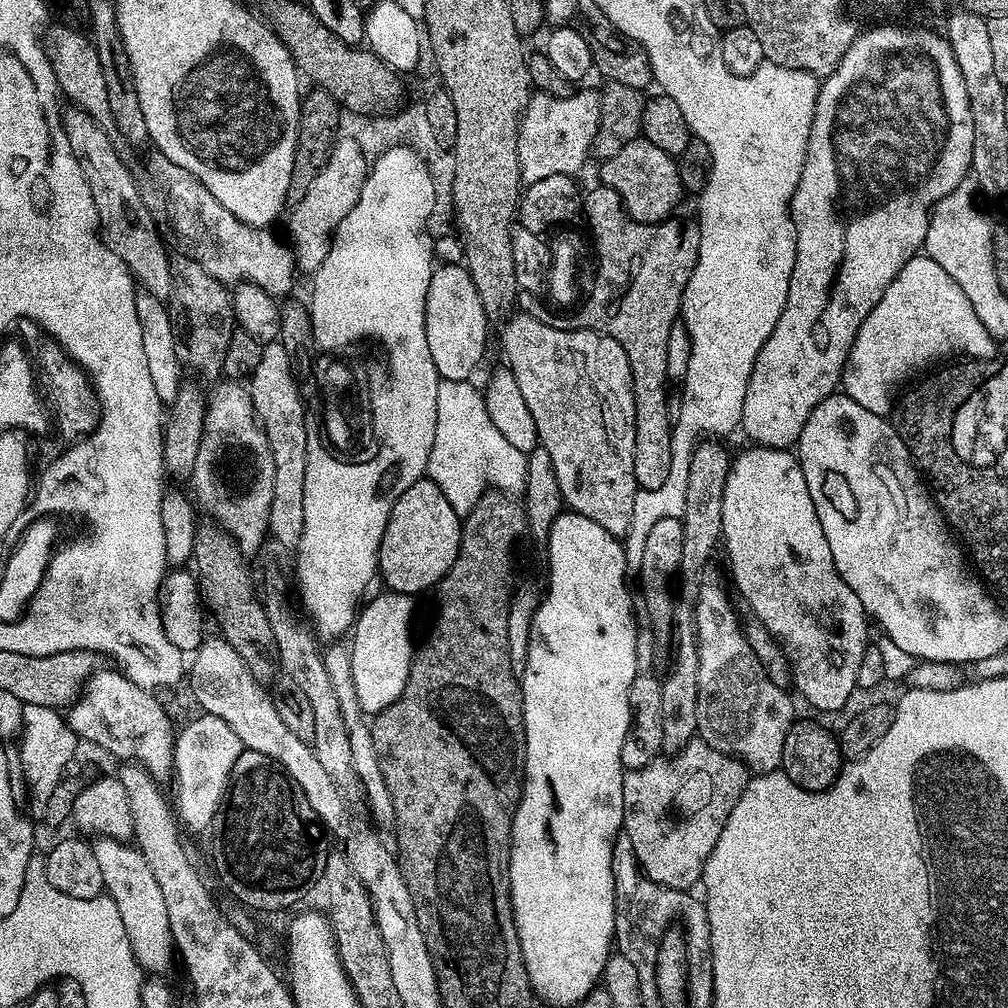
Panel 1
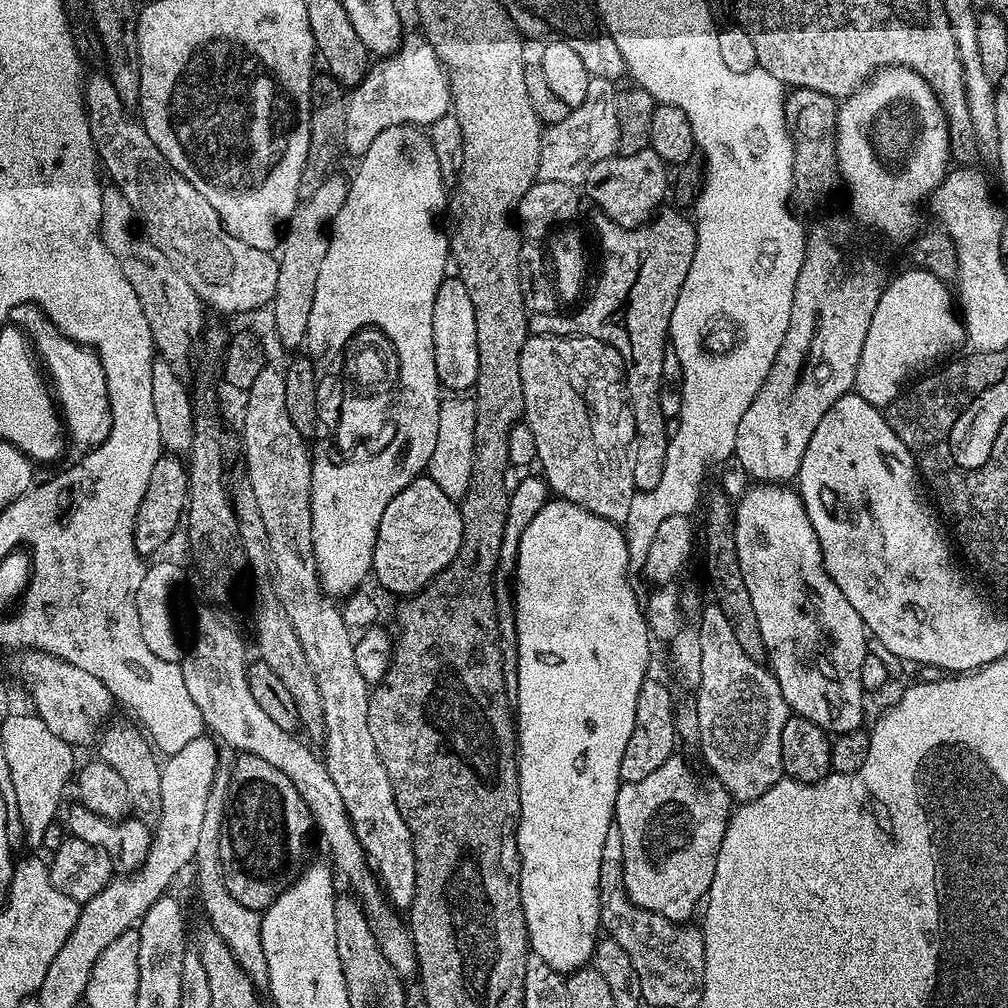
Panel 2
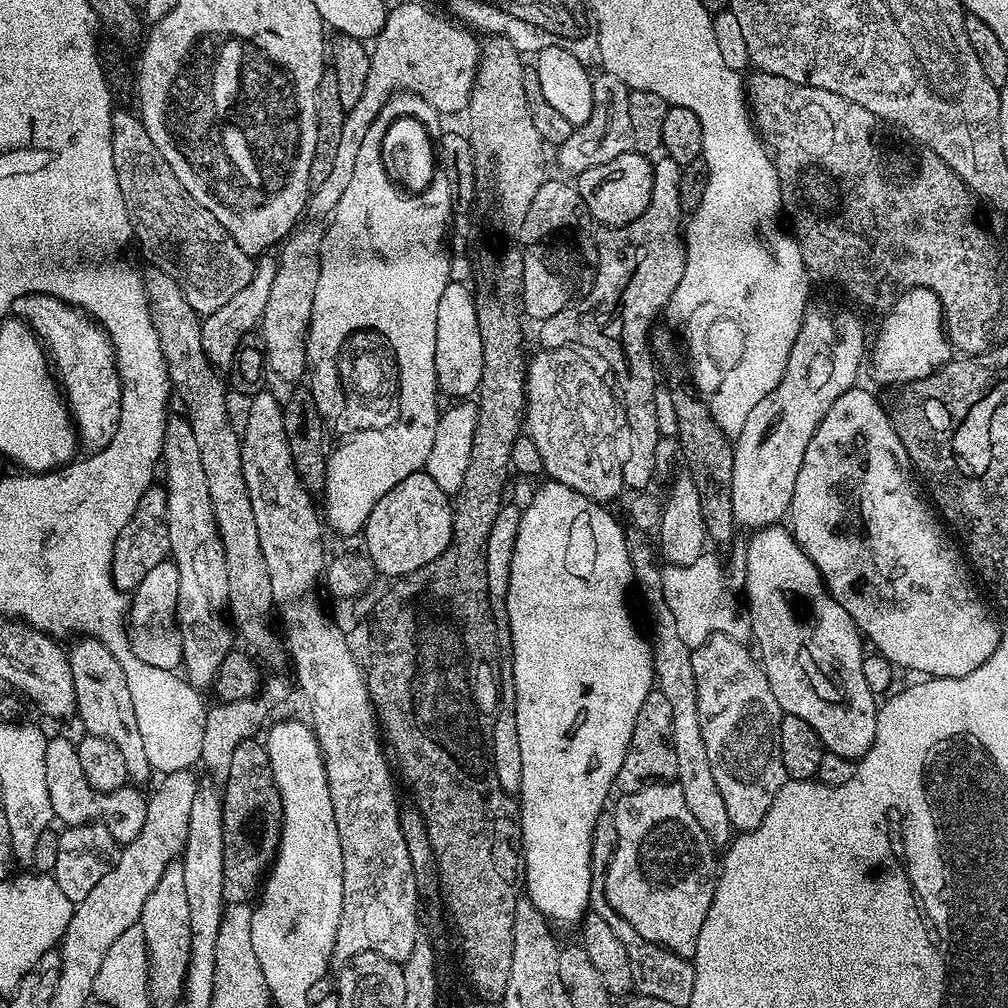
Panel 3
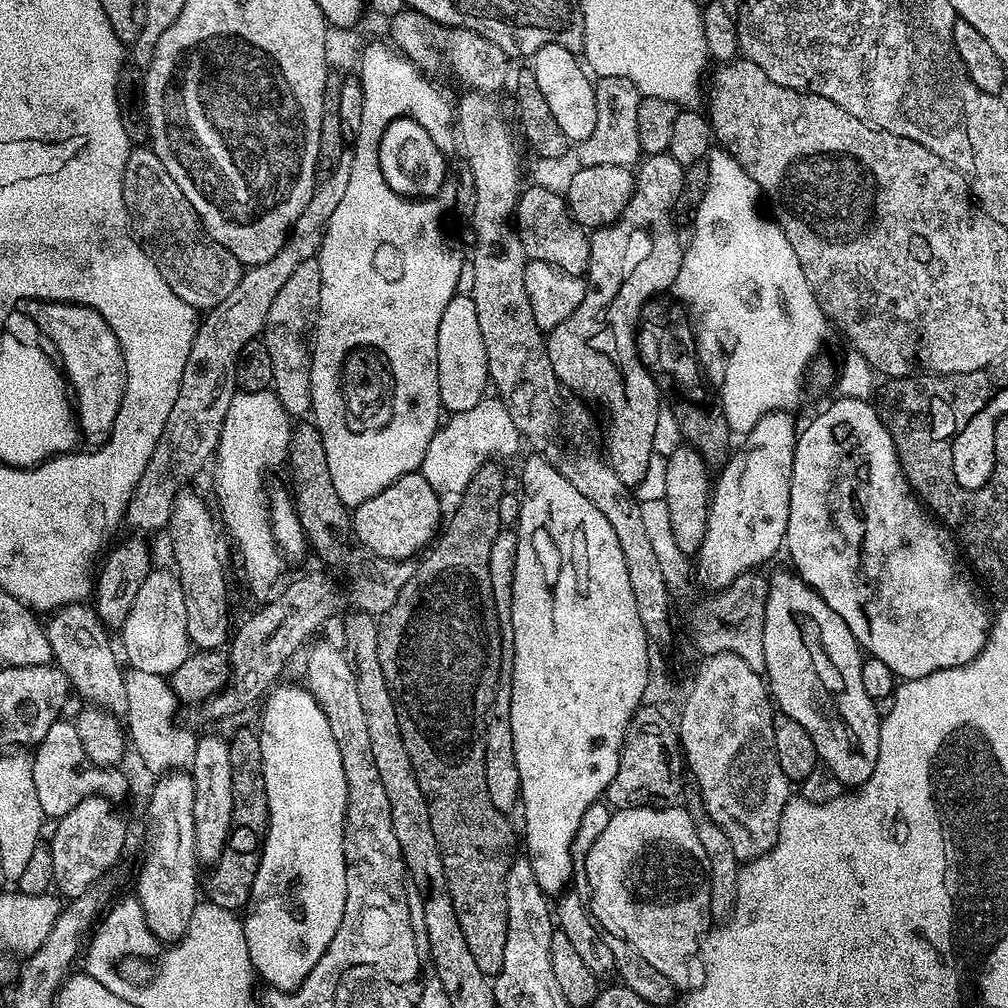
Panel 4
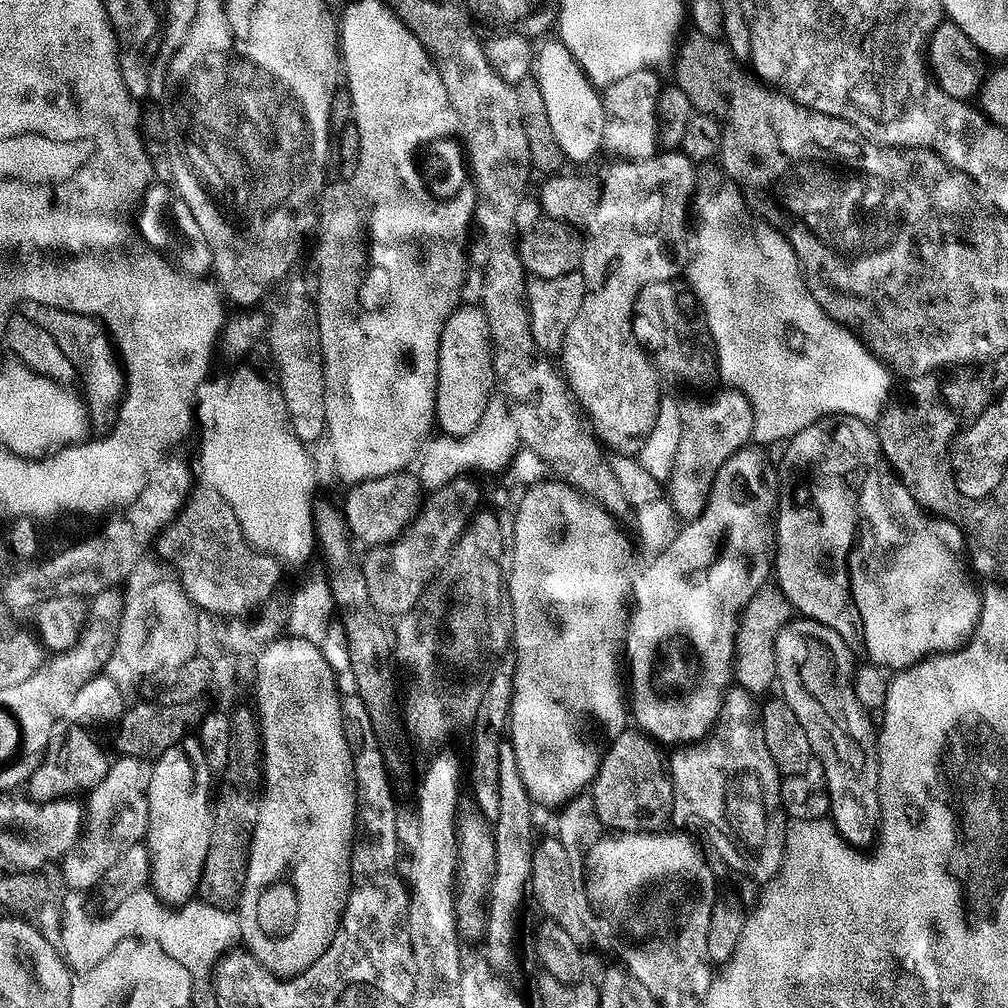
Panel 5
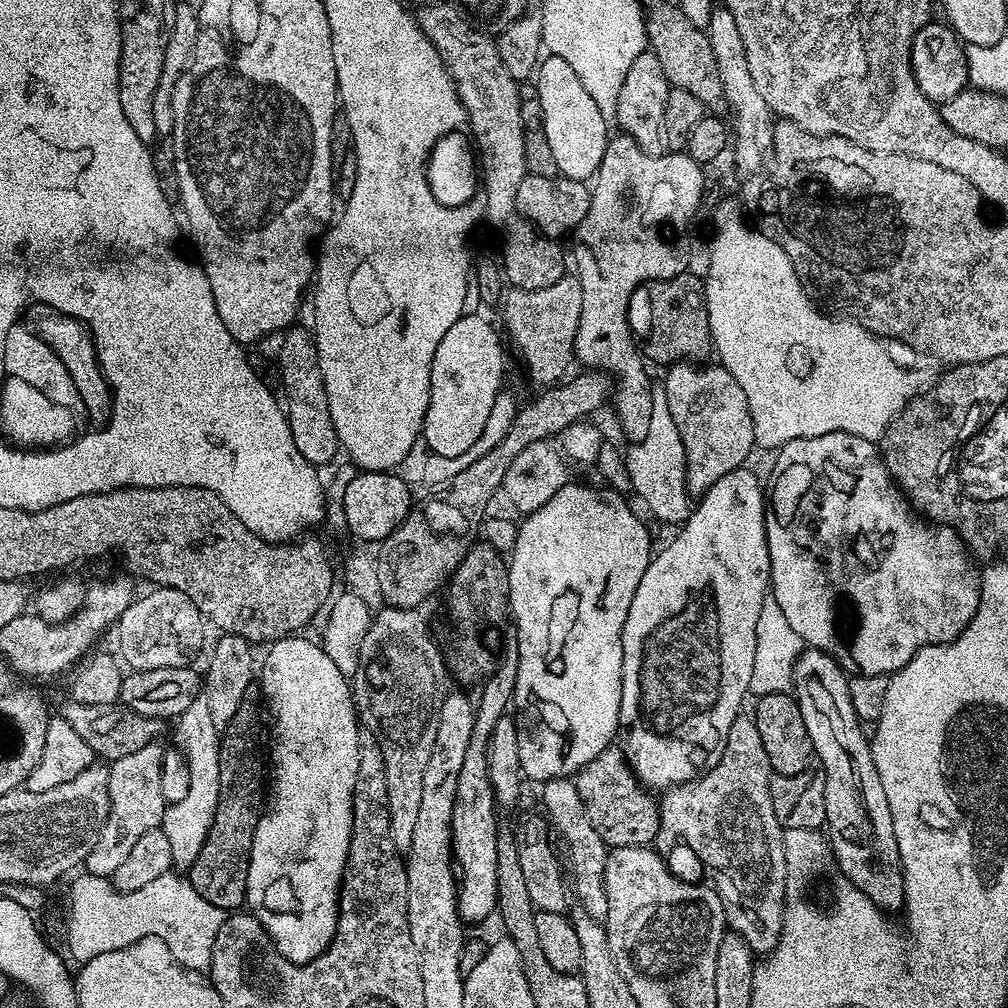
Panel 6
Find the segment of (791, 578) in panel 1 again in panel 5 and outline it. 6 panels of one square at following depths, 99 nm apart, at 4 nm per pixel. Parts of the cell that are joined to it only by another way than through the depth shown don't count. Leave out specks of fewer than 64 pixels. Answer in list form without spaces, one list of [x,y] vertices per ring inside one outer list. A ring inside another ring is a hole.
[[[809,618],[789,619],[776,633],[776,680],[779,695],[788,703],[790,710],[802,722],[802,730],[806,730],[806,738],[810,738],[810,746],[815,759],[819,760],[826,774],[828,793],[830,794],[830,820],[837,831],[849,843],[863,844],[872,834],[880,813],[880,757],[878,755],[878,732],[872,728],[869,709],[858,702],[858,694],[854,694],[852,674],[854,671],[854,653],[846,646],[846,642],[830,626],[820,624]]]

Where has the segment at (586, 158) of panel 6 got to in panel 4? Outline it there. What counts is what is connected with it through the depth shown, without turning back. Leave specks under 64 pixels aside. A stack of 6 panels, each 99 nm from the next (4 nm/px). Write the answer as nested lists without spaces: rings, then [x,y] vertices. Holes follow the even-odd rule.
[[[557,44],[542,46],[530,57],[534,78],[538,78],[538,90],[542,90],[555,120],[558,121],[558,126],[562,129],[562,134],[566,134],[570,142],[590,138],[590,133],[594,130],[594,122],[598,122],[593,77],[586,71],[585,65],[581,61],[580,65],[576,60],[579,60],[577,53]]]

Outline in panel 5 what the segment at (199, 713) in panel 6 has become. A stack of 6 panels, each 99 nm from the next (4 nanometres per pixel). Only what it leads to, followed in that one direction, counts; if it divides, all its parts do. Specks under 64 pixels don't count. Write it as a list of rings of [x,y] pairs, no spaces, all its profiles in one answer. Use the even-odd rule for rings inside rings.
[[[189,734],[184,737],[183,740],[180,741],[180,743],[176,744],[172,748],[167,748],[166,751],[161,752],[159,756],[155,757],[154,763],[151,765],[152,773],[150,774],[150,782],[148,783],[148,834],[146,837],[146,847],[148,849],[148,858],[149,858],[149,870],[148,875],[150,877],[150,888],[151,891],[154,893],[157,900],[164,901],[165,904],[169,906],[179,906],[182,904],[188,903],[189,900],[193,899],[197,895],[198,892],[198,885],[200,882],[200,879],[202,878],[202,866],[206,862],[206,850],[210,850],[210,838],[212,837],[212,809],[213,809],[213,803],[210,801],[210,788],[208,792],[208,786],[211,784],[213,785],[214,780],[211,780],[213,776],[213,773],[211,772],[210,768],[207,764],[207,758],[204,756],[203,748],[200,746],[199,741],[197,740],[197,737],[195,735]]]

